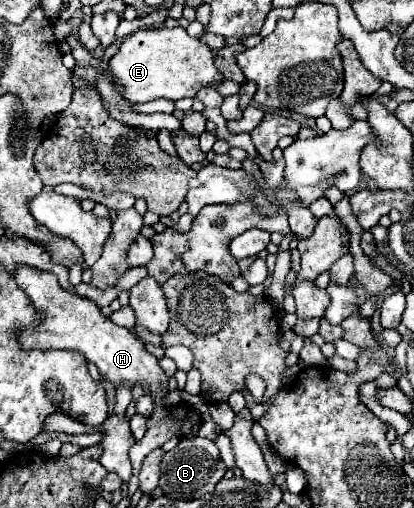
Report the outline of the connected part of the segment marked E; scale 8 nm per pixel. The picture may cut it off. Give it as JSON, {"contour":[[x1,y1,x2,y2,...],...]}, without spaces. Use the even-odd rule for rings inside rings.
{"contour":[[183,27,139,29,131,33,109,59,107,71,123,87,121,93,131,103,149,103,155,99,177,101,193,97,205,85,217,85,217,75,223,81,223,75,213,65,213,51,199,39,189,37]]}

